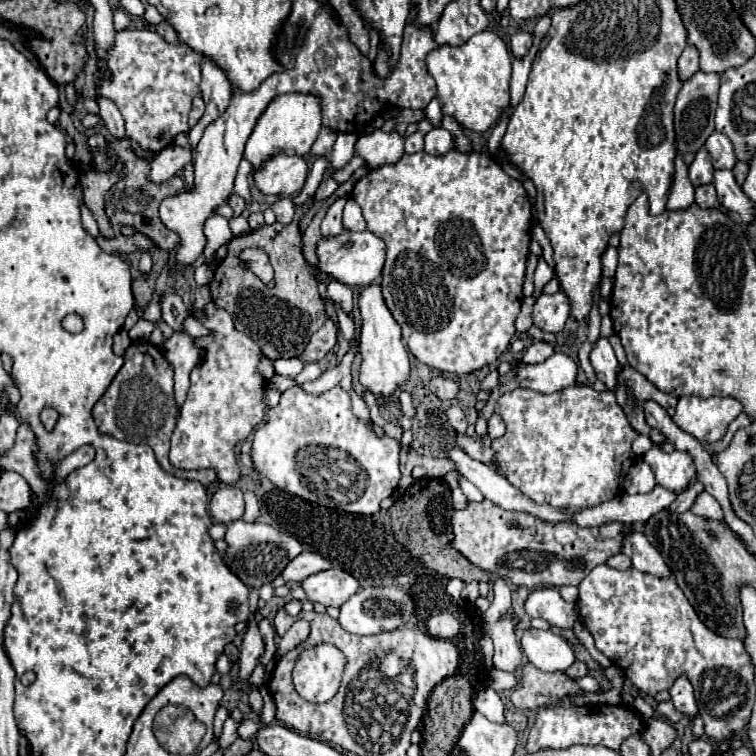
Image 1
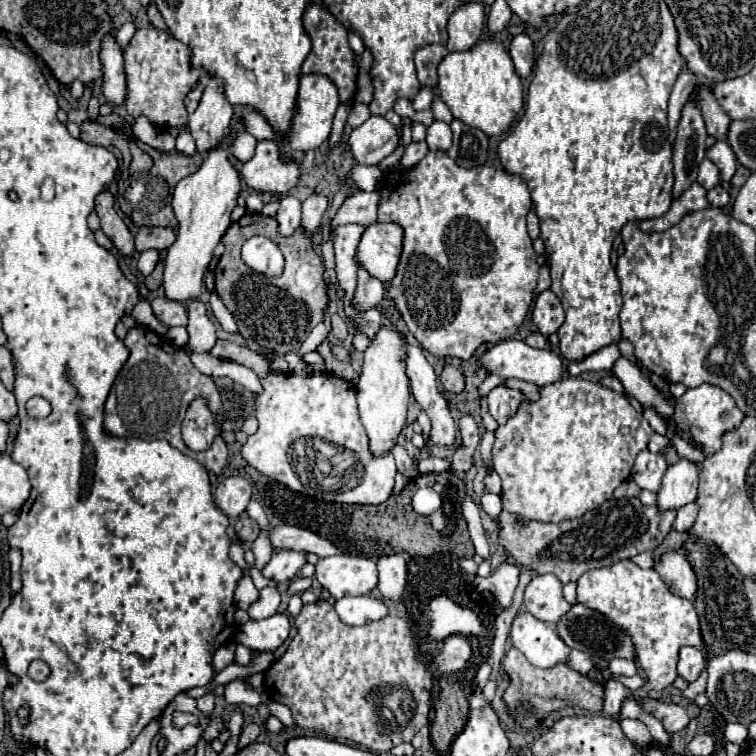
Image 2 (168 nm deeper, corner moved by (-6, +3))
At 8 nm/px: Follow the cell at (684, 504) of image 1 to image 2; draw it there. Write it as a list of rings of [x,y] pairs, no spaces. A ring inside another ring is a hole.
[[[611,498],[581,518],[559,524],[527,522],[519,526],[513,514],[501,512],[499,544],[521,568],[533,568],[537,574],[555,574],[563,584],[567,584],[579,580],[591,568],[611,566],[645,550],[653,550],[669,534],[673,520],[675,510],[659,512],[655,506],[641,504],[639,498]]]

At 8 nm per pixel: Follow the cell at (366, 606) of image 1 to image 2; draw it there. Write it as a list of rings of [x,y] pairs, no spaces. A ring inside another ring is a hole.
[[[345,596],[335,600],[335,612],[349,626],[363,626],[373,620],[387,616],[387,606],[383,600],[371,596]]]

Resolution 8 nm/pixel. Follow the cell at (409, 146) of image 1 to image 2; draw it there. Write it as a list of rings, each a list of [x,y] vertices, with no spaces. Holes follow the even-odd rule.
[[[417,142],[417,144],[409,144],[405,148],[405,154],[401,158],[401,166],[413,168],[415,164],[419,164],[419,160],[427,154],[427,142]]]

